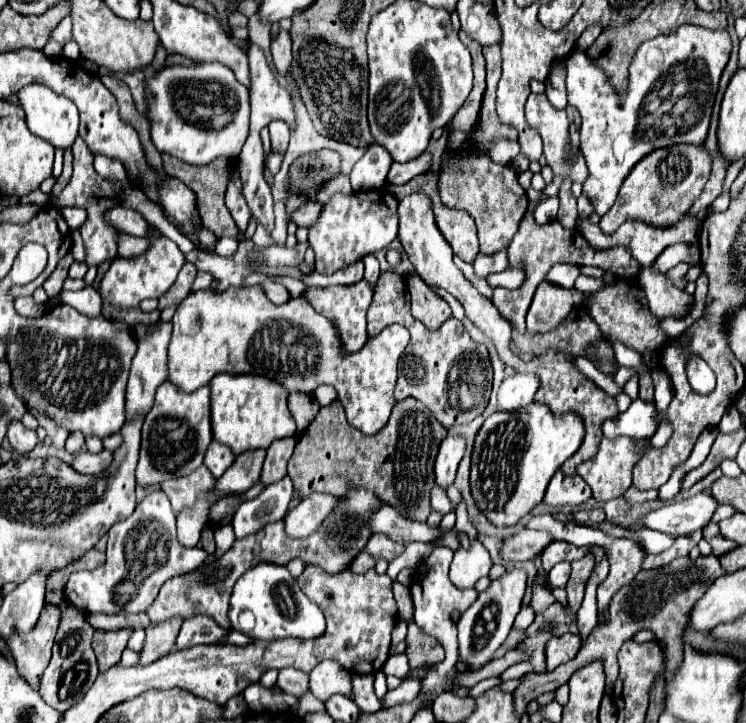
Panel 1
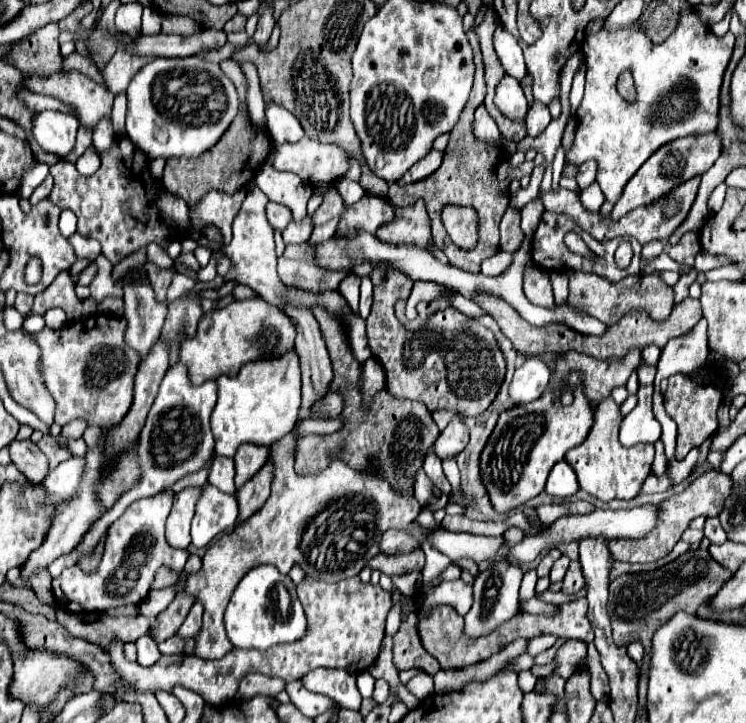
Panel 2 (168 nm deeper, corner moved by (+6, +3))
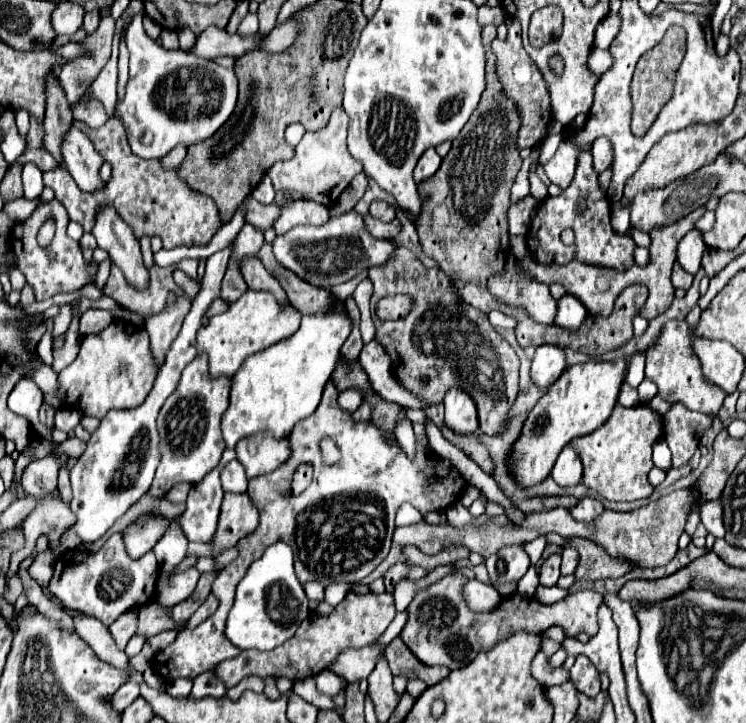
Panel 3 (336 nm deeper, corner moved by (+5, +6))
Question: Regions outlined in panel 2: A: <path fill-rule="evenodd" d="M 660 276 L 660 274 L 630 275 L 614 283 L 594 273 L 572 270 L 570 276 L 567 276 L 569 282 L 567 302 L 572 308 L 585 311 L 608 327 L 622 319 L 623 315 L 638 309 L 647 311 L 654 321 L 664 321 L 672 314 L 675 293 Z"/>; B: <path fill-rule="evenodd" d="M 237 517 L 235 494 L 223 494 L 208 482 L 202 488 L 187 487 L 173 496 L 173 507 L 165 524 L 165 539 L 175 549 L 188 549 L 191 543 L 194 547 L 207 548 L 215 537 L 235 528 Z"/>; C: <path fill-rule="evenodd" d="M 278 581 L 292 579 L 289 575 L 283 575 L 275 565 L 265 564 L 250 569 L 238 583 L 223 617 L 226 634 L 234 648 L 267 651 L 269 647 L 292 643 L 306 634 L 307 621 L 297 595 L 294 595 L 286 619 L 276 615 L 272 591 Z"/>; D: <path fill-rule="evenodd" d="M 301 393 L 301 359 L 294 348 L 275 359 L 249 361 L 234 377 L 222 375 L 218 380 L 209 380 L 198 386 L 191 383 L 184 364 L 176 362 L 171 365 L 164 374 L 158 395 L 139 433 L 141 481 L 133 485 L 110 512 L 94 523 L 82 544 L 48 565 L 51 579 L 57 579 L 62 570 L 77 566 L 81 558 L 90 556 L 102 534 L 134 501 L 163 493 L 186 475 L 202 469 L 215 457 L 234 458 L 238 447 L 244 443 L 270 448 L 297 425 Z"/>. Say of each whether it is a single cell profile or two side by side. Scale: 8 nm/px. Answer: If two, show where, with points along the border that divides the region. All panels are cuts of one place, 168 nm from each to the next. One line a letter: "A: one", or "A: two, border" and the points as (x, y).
A: one
B: two, border (201, 488), (198, 498), (194, 502), (194, 512), (190, 521), (189, 535), (191, 542)
C: one
D: two, border (216, 380), (216, 401), (210, 415), (210, 430), (214, 439), (213, 457)

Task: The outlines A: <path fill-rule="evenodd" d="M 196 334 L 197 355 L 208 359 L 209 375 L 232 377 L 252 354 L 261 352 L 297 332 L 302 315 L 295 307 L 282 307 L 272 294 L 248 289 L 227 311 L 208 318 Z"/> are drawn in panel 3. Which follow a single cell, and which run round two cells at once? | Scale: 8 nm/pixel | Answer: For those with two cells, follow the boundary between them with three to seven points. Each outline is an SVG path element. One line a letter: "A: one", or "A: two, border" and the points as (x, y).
A: one

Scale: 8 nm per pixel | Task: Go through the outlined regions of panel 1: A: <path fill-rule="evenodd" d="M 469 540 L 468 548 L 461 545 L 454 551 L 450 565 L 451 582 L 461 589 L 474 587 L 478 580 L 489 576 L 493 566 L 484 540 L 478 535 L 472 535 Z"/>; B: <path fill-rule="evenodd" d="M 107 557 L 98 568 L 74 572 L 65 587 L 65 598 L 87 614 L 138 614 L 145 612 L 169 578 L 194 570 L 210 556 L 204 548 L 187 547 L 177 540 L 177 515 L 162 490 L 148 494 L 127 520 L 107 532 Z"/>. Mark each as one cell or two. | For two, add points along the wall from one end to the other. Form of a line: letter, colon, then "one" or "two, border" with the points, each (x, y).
A: one
B: one

